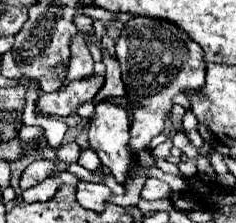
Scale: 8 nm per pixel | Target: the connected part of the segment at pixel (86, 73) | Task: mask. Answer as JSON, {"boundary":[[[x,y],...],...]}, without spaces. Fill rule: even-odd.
{"boundary":[[[81,33],[71,39],[71,57],[73,59],[71,59],[69,73],[67,73],[69,81],[93,77],[93,59],[91,59],[91,53],[89,53]]]}

